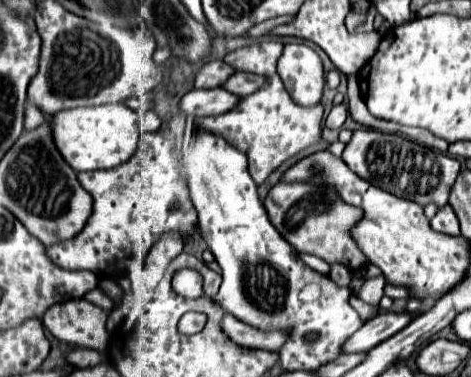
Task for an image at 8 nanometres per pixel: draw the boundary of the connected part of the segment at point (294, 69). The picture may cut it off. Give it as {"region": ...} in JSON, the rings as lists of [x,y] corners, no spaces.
{"region":[[[287,44],[279,58],[279,76],[299,106],[317,106],[323,98],[325,74],[321,58],[305,44]]]}

